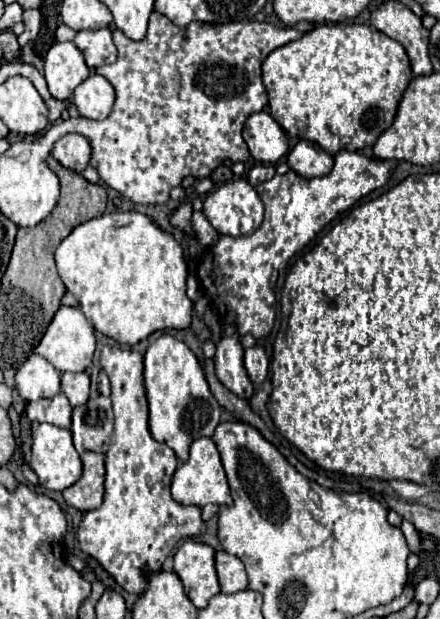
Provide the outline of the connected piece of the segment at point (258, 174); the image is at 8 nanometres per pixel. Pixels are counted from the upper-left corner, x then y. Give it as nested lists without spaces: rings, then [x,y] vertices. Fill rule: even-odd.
[[[258,164],[258,166],[254,166],[254,168],[248,172],[248,182],[250,182],[252,186],[258,186],[260,182],[270,180],[274,174],[276,174],[276,172],[274,172],[274,166],[272,166],[272,164]]]

